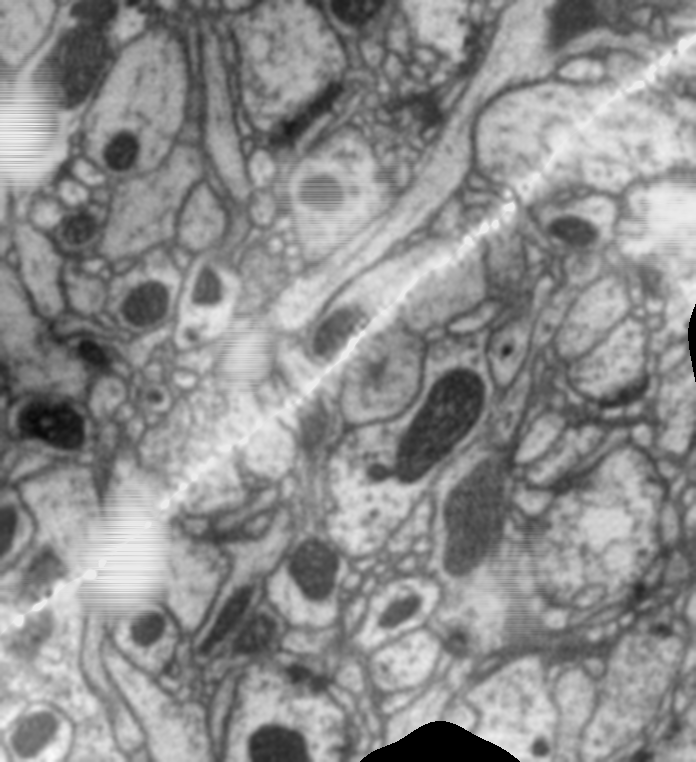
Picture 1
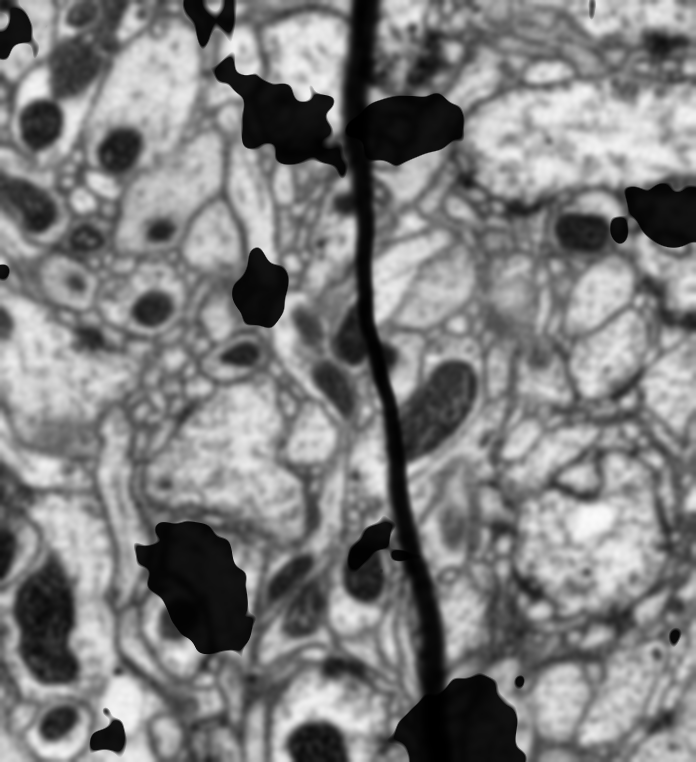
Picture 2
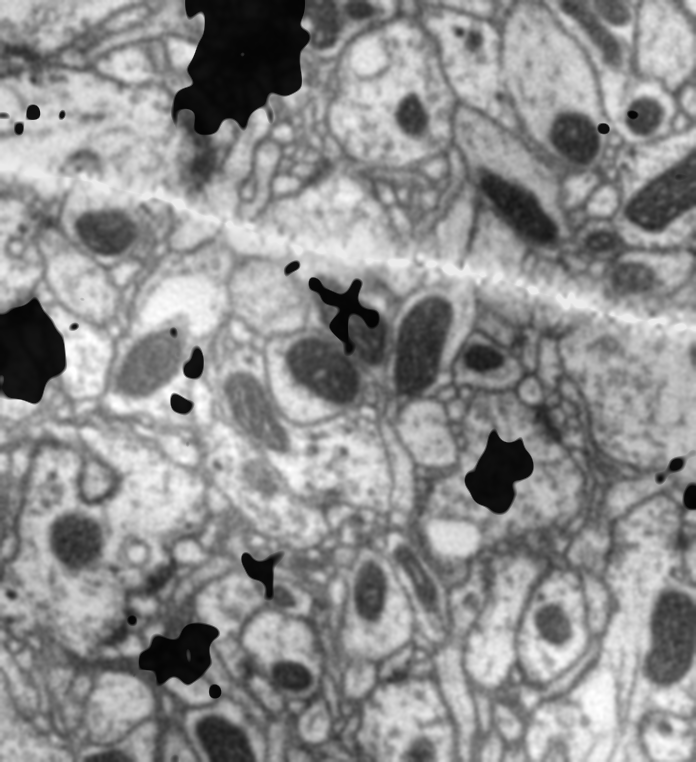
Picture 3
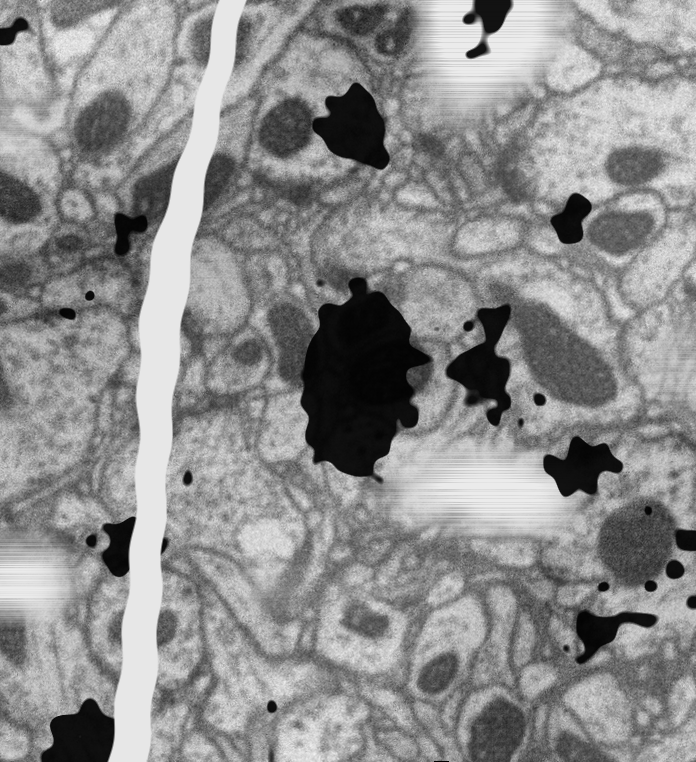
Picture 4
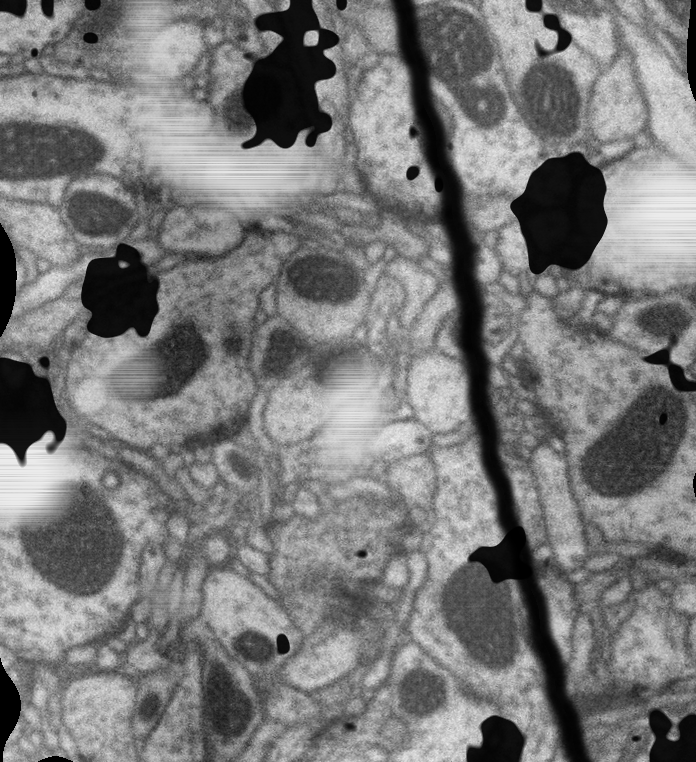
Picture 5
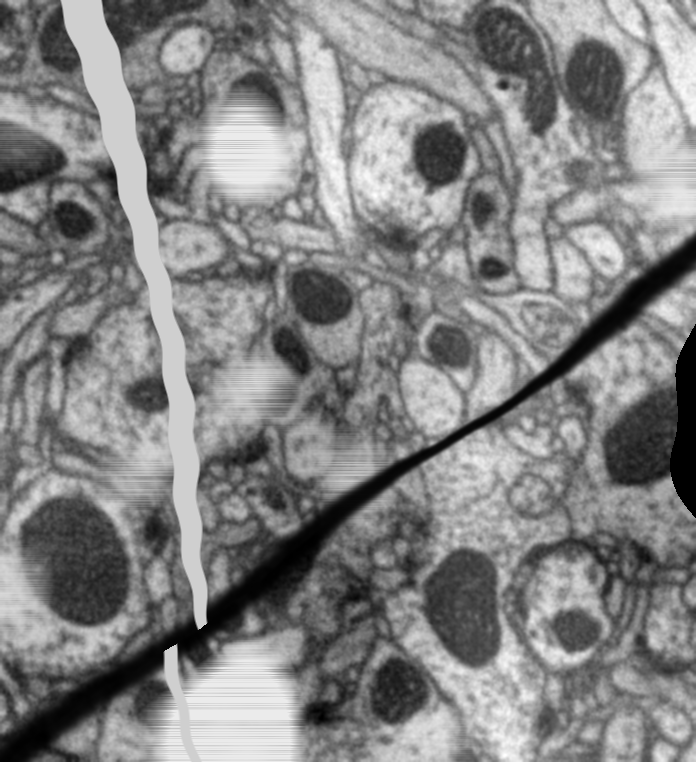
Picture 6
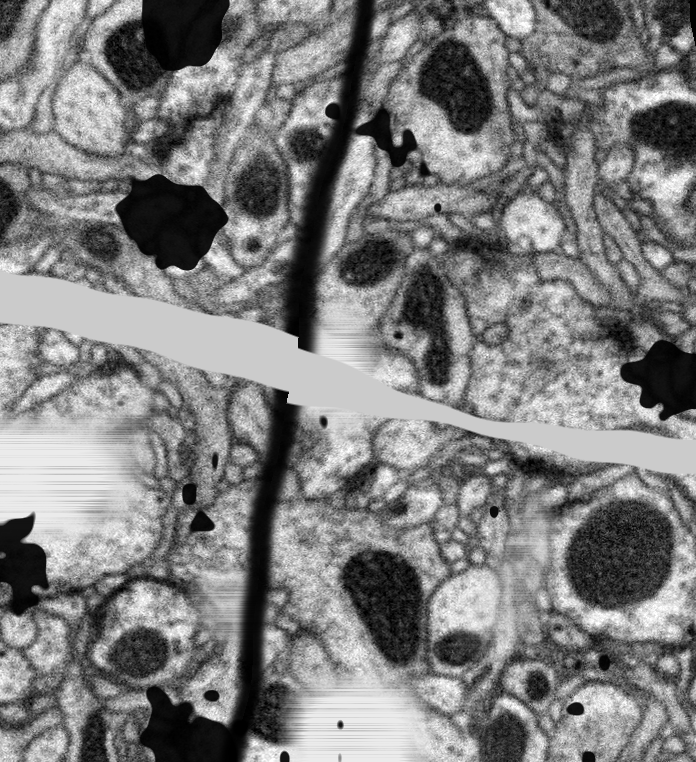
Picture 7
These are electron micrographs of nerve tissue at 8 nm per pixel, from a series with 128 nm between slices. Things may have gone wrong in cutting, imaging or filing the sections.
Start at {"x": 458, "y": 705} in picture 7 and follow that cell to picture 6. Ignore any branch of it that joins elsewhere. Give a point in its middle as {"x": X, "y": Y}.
{"x": 284, "y": 650}

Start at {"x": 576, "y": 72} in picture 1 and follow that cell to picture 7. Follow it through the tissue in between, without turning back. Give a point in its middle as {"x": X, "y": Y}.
{"x": 514, "y": 10}

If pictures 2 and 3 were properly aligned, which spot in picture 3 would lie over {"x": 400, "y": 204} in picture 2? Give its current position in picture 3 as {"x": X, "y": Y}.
{"x": 266, "y": 203}

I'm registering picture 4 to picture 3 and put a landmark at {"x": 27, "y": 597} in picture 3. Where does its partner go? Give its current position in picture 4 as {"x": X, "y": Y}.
{"x": 682, "y": 596}

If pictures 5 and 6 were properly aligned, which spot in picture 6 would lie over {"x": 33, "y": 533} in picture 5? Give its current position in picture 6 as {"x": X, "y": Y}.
{"x": 37, "y": 551}

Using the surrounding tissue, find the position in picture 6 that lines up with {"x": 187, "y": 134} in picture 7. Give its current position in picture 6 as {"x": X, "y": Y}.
{"x": 550, "y": 147}

